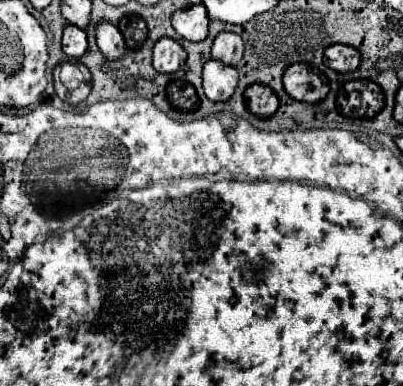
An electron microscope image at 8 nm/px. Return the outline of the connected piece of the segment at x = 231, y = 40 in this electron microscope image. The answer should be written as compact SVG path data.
M224 31L214 39L214 45L212 45L212 59L214 61L236 67L242 59L242 53L244 53L244 43L242 43L240 35Z

